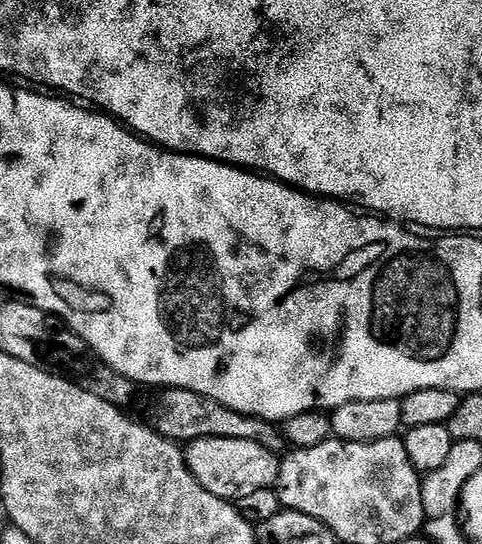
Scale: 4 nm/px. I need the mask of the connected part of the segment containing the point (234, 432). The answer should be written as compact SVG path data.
M163 388L156 394L159 395L155 398L155 407L151 410L149 422L162 438L168 438L170 442L186 444L202 438L253 440L253 444L261 444L261 448L269 448L269 452L274 454L282 455L288 449L289 443L284 431L274 422L242 414L233 408L225 408L225 404L209 400L209 396L201 396L185 388Z

